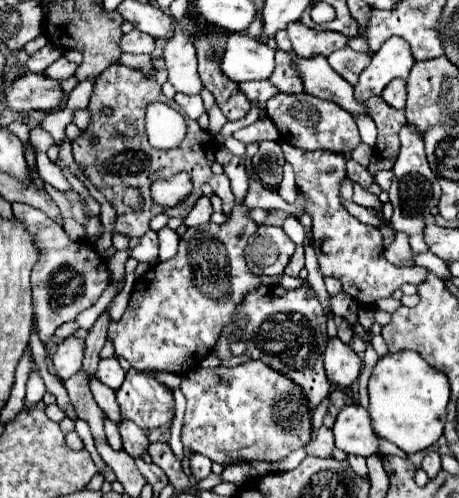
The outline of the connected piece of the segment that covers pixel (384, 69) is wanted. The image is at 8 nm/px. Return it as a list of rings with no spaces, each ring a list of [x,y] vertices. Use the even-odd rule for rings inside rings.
[[[390,37],[380,51],[372,55],[370,65],[360,73],[358,83],[354,85],[356,101],[366,101],[372,95],[380,95],[382,89],[396,77],[406,79],[414,65],[410,47],[400,37]]]

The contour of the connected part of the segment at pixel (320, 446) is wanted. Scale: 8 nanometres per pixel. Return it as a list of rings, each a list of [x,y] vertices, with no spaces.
[[[320,427],[312,441],[304,447],[308,455],[312,457],[332,457],[332,449],[334,449],[334,437],[332,437],[332,429]]]

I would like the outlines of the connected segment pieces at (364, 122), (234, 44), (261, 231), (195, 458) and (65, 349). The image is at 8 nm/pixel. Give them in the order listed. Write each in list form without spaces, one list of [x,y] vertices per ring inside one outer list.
[[[352,115],[359,129],[361,141],[375,149],[377,127],[371,117],[365,115]]]
[[[234,33],[226,41],[220,69],[234,83],[268,79],[274,71],[274,53],[270,47],[260,45],[258,39]]]
[[[260,225],[248,241],[246,261],[260,275],[278,275],[284,271],[294,249],[294,241],[280,227]]]
[[[194,453],[194,455],[192,455],[192,459],[190,459],[192,477],[194,477],[196,481],[202,481],[202,479],[206,479],[206,477],[210,475],[210,465],[212,465],[212,461],[208,461],[208,457]]]
[[[74,337],[64,339],[52,357],[54,367],[56,367],[56,375],[66,381],[82,367],[82,359],[84,359],[84,341],[74,339]]]

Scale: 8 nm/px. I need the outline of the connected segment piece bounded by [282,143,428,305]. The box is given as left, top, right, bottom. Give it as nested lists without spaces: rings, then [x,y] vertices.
[[[282,143],[282,151],[286,161],[294,167],[298,189],[310,199],[310,203],[306,205],[306,213],[310,213],[314,219],[312,237],[322,237],[322,241],[316,243],[318,269],[322,277],[340,279],[344,291],[354,299],[358,299],[362,305],[372,305],[380,297],[390,297],[404,283],[420,285],[420,281],[424,281],[424,275],[428,275],[428,271],[422,267],[404,269],[404,267],[390,265],[384,259],[382,233],[372,225],[360,223],[342,207],[340,184],[346,177],[344,155],[328,153],[328,151],[304,151],[288,143]]]

